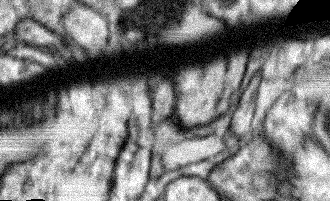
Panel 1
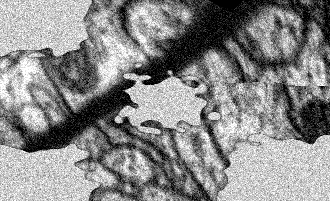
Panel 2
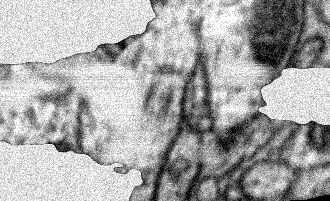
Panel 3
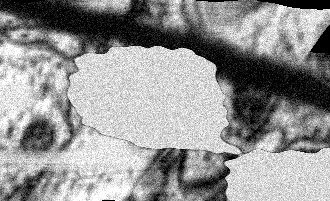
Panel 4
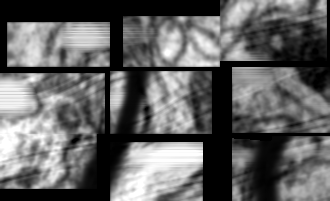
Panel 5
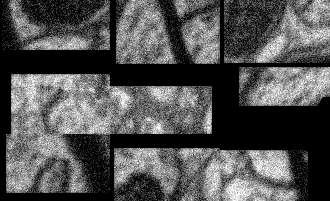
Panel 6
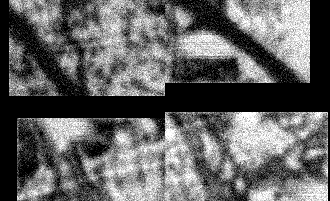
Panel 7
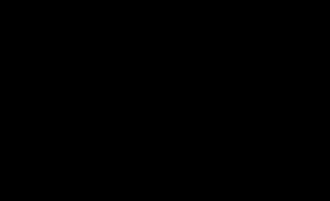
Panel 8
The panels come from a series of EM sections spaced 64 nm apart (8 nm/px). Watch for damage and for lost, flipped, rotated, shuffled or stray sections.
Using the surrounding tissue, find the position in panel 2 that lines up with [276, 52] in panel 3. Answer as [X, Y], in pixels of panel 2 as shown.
[74, 92]

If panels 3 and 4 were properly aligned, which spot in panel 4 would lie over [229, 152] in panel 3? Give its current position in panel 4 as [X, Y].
[200, 175]

